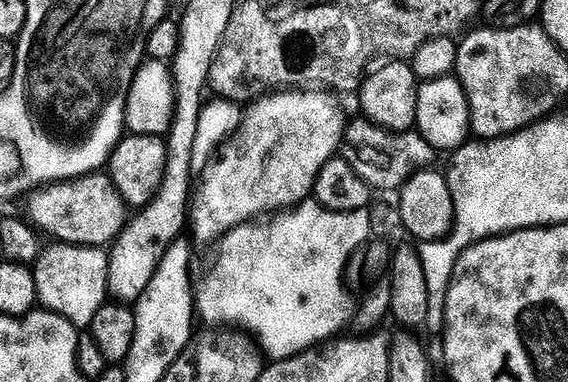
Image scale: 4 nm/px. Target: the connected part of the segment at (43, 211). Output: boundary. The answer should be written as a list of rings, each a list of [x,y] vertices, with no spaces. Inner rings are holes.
[[[94,171],[85,177],[52,183],[40,188],[31,199],[30,224],[40,234],[48,233],[51,239],[59,243],[107,247],[123,232],[129,222],[127,202],[119,193],[114,181],[103,171]]]

